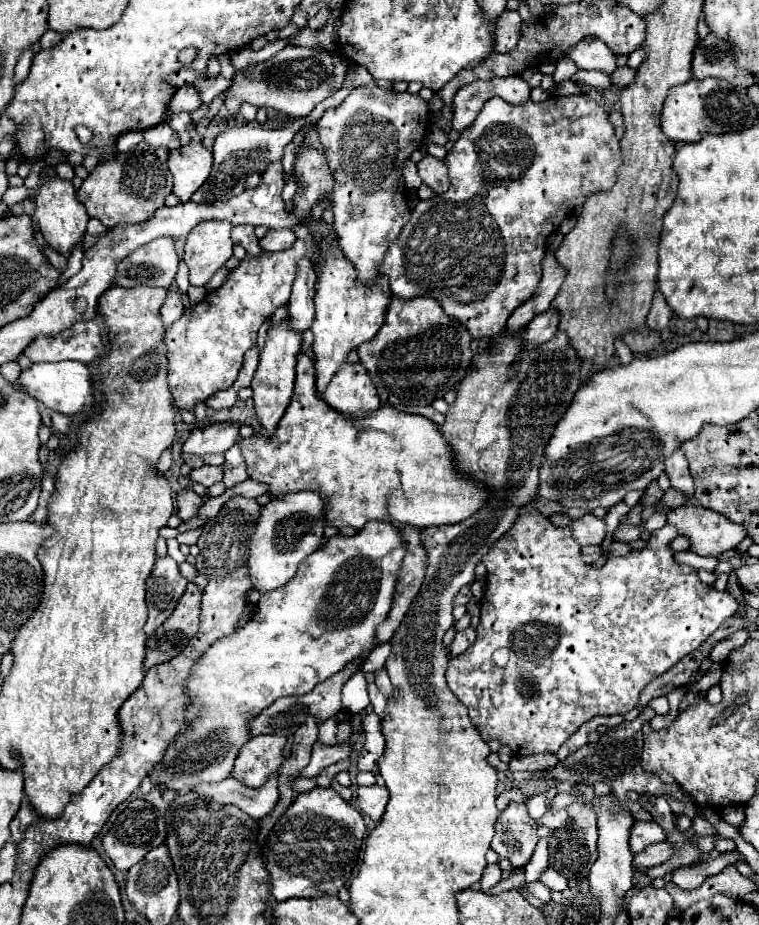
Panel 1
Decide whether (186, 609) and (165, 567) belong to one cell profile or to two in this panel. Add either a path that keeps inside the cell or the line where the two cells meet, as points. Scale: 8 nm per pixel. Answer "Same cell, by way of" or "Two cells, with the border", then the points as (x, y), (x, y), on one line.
Two cells, with the border (147, 636), (153, 636), (154, 631), (161, 627), (162, 623), (172, 615), (188, 583)

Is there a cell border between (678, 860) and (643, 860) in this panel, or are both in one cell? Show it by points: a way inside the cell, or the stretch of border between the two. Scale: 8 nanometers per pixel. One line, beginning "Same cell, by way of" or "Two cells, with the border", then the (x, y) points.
Two cells, with the border (643, 872), (643, 870), (650, 867), (664, 864), (670, 860), (670, 857), (673, 857), (673, 846), (667, 840)

